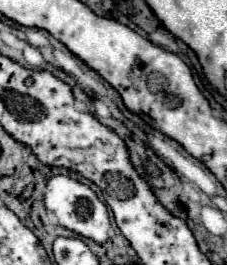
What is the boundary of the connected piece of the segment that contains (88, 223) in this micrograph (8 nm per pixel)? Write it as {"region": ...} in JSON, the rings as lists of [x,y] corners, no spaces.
{"region":[[[64,174],[52,176],[48,180],[46,192],[44,192],[44,204],[46,204],[46,210],[56,216],[58,224],[72,230],[74,234],[90,238],[90,240],[94,240],[98,244],[104,244],[108,240],[108,228],[110,228],[108,210],[98,200],[98,196],[92,192],[90,186],[86,186],[86,184],[78,182],[78,180],[72,180],[72,178],[64,176]]]}

